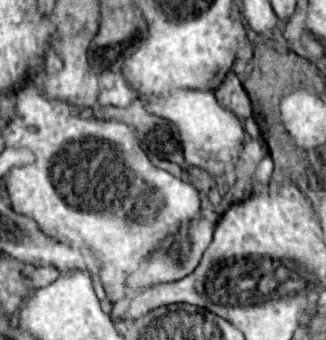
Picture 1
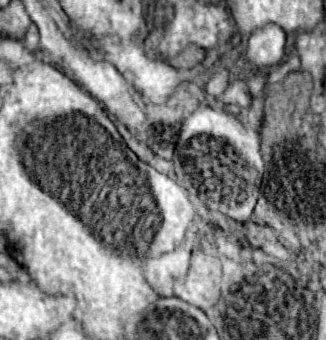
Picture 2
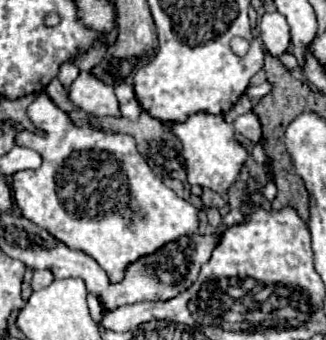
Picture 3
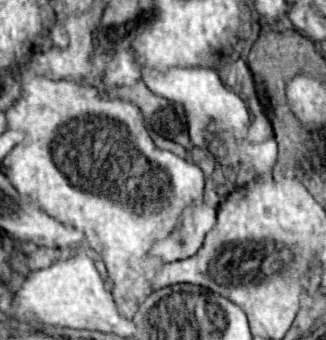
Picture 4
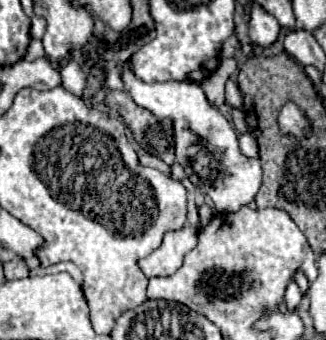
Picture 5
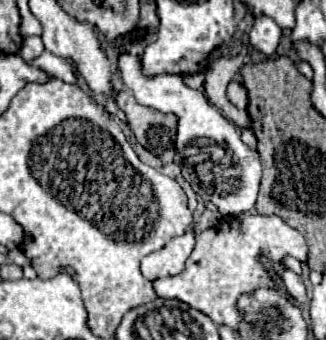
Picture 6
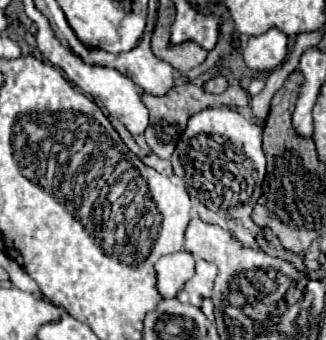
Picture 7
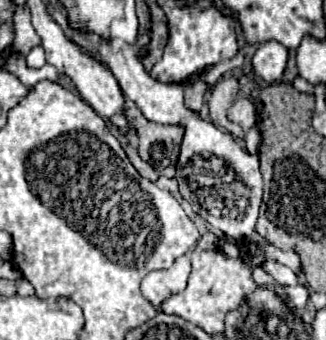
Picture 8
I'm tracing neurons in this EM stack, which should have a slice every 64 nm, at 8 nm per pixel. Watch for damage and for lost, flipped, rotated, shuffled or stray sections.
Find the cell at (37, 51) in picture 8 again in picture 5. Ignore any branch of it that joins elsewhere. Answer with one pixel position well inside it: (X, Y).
(36, 50)

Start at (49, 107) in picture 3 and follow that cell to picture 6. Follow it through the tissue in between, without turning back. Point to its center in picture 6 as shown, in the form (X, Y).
(61, 167)

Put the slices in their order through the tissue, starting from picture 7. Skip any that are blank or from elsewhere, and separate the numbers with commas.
7, 2, 8, 6, 5, 4, 1, 3

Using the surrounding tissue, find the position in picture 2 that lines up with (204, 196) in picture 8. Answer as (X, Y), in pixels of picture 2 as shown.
(203, 178)

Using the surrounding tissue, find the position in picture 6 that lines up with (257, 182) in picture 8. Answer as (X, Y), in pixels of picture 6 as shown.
(256, 163)

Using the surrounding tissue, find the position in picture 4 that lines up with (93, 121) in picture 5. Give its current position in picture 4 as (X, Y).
(106, 108)

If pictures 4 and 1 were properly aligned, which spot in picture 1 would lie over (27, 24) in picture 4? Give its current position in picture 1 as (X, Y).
(22, 44)

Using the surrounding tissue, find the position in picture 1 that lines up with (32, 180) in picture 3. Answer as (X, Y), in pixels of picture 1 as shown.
(29, 177)

